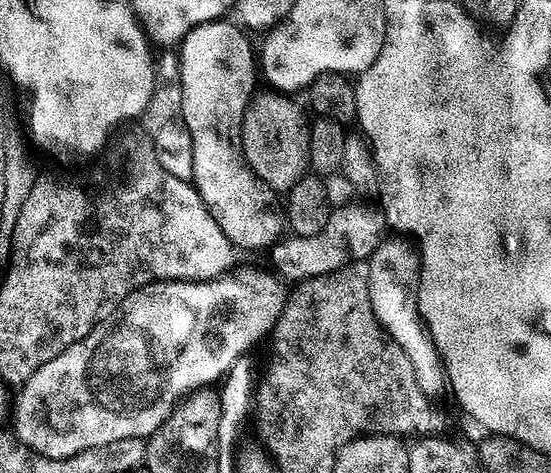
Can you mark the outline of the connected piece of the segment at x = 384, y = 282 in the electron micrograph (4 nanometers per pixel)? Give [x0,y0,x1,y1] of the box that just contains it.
[368,235,449,398]

